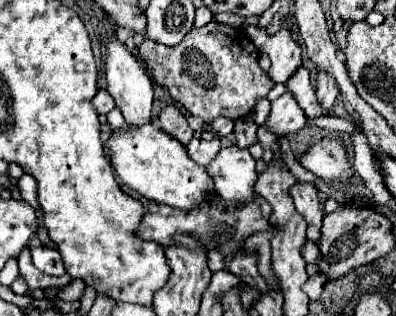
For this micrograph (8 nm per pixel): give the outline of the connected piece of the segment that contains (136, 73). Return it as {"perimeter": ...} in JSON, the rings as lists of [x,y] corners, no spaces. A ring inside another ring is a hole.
{"perimeter":[[[111,39],[107,45],[107,61],[105,61],[105,75],[107,75],[107,91],[115,99],[117,109],[121,109],[125,121],[131,129],[139,129],[141,125],[151,123],[151,105],[153,105],[153,85],[141,63],[127,51],[127,47]]]}

